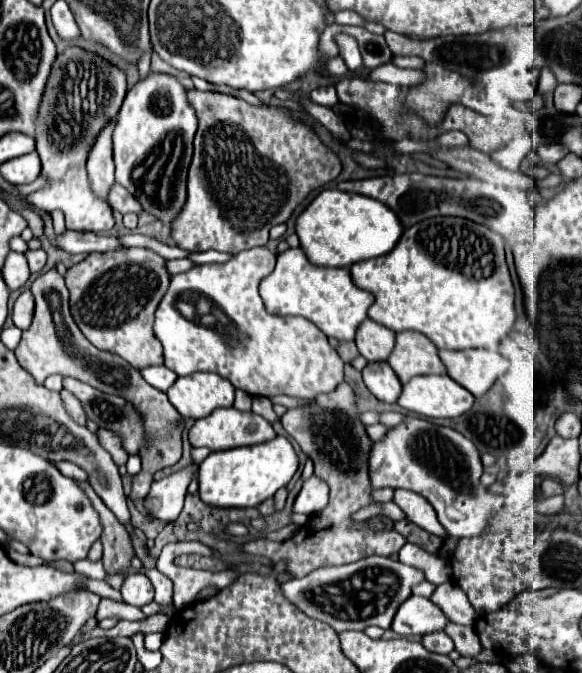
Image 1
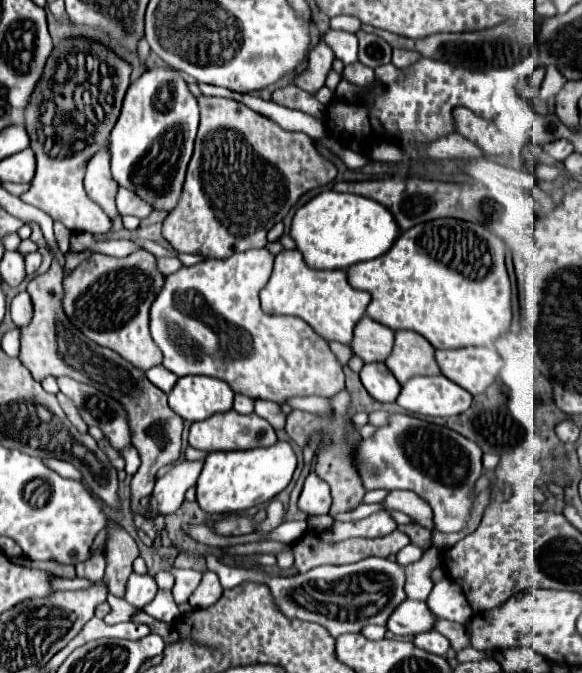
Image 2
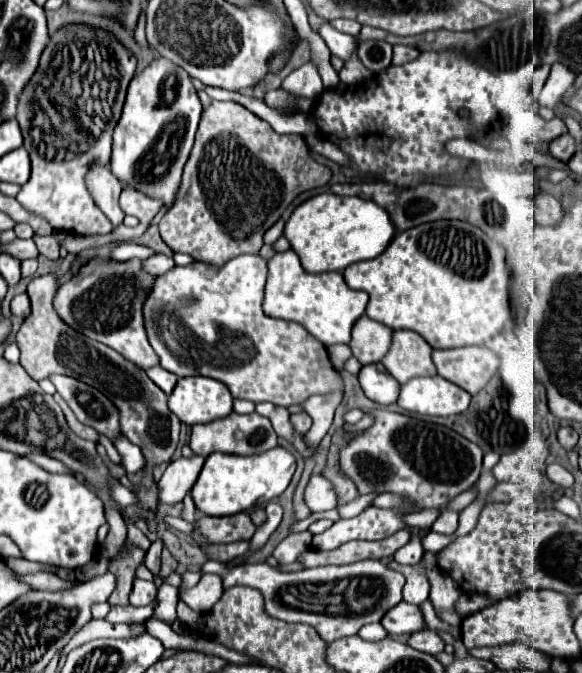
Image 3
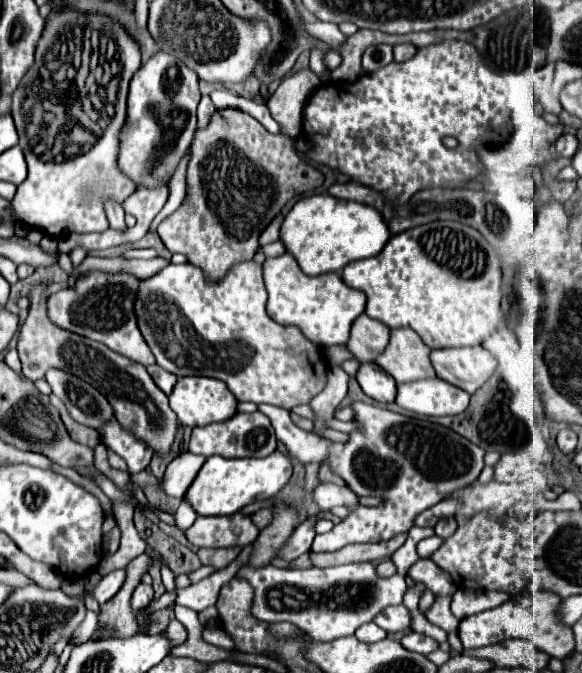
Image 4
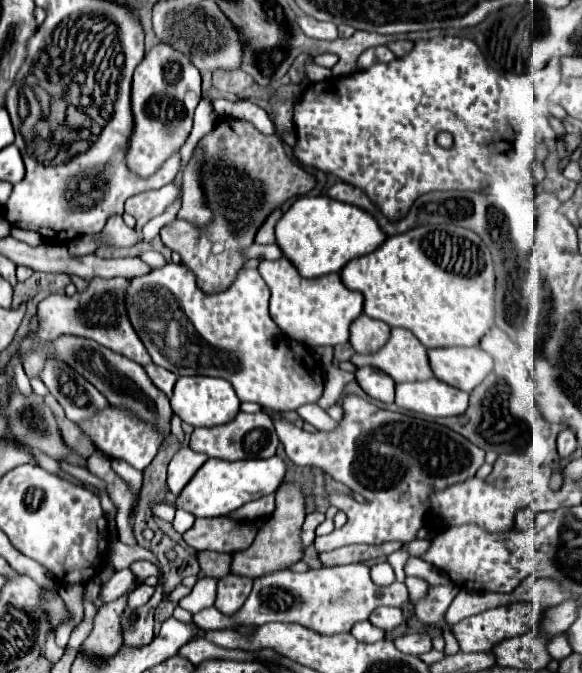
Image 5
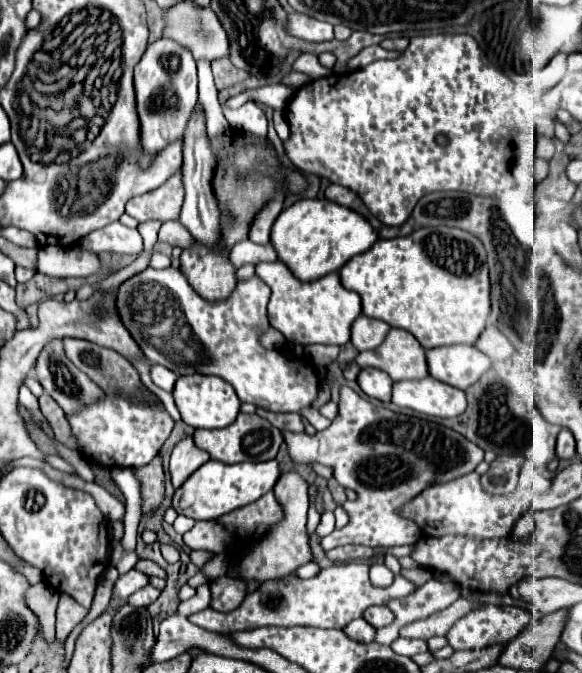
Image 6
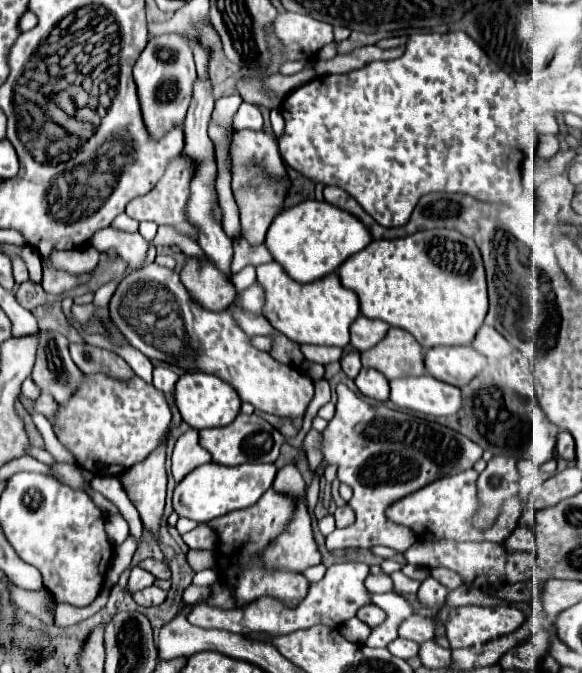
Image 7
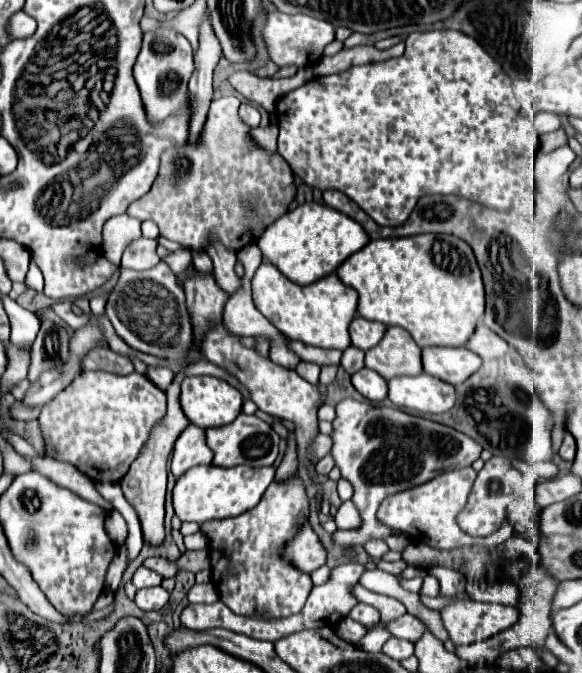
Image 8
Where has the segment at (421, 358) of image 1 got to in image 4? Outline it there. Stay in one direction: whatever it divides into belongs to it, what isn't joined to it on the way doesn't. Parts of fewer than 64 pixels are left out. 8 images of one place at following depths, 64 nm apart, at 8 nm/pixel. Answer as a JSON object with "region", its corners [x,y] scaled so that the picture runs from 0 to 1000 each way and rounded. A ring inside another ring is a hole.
{"region":[[[687,487],[674,490],[670,511],[653,526],[653,532],[643,535],[643,541],[649,541],[684,571],[691,571],[749,559],[735,526],[739,517],[722,505],[715,493],[704,487]]]}

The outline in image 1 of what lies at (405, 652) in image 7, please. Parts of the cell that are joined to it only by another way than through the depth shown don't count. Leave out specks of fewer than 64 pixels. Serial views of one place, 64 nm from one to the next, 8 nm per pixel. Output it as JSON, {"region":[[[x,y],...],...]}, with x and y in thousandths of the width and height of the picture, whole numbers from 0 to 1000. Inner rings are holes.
{"region":[[[742,939],[742,942],[729,942],[722,957],[729,963],[735,963],[739,969],[749,972],[773,972],[780,966],[780,954],[763,942],[763,939]]]}

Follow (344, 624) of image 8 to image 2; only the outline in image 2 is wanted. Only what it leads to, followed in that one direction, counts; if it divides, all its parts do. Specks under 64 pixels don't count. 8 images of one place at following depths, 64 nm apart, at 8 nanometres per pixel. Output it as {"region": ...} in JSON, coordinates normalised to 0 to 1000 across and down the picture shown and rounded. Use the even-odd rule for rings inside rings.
{"region":[[[636,927],[636,930],[625,930],[619,942],[629,945],[632,951],[656,951],[660,942],[663,942],[663,930],[643,930],[643,927]]]}

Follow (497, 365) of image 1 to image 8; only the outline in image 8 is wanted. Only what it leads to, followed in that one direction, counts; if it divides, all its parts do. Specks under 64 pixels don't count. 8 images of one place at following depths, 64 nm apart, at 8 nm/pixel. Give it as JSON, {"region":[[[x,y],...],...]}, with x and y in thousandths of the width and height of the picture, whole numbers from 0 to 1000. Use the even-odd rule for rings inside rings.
{"region":[[[739,514],[739,517],[723,517],[723,520],[729,553],[777,574],[804,565],[828,541],[825,529],[818,529],[804,517]]]}

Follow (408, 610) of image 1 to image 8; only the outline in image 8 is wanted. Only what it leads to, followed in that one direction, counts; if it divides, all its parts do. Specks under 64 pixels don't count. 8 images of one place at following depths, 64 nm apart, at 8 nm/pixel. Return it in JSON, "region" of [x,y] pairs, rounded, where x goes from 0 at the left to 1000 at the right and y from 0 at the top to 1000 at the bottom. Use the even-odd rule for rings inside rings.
{"region":[[[612,897],[612,903],[605,903],[605,909],[598,912],[598,918],[625,927],[625,930],[643,930],[646,924],[653,924],[653,909],[632,897]]]}

